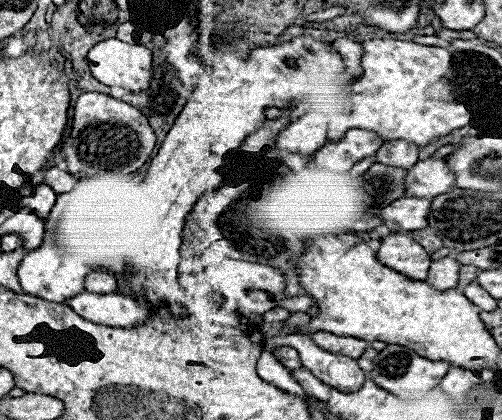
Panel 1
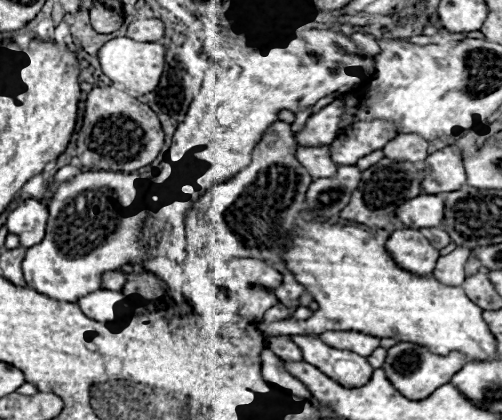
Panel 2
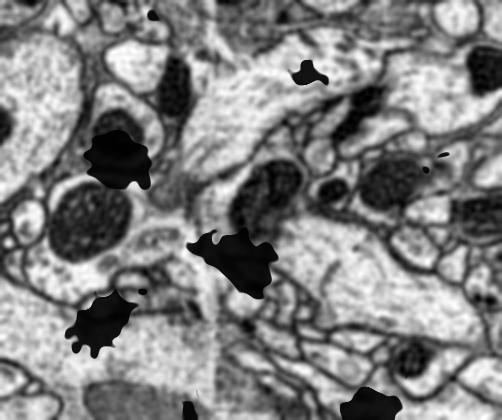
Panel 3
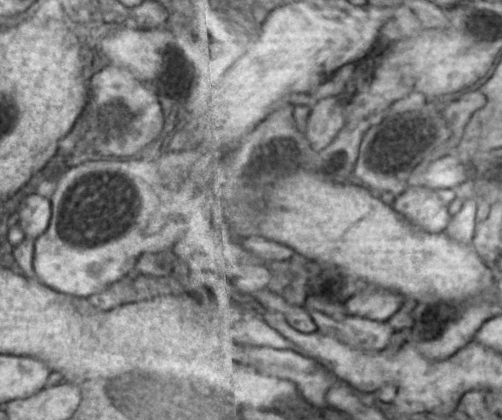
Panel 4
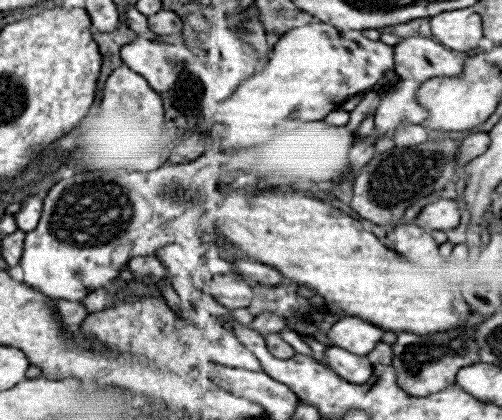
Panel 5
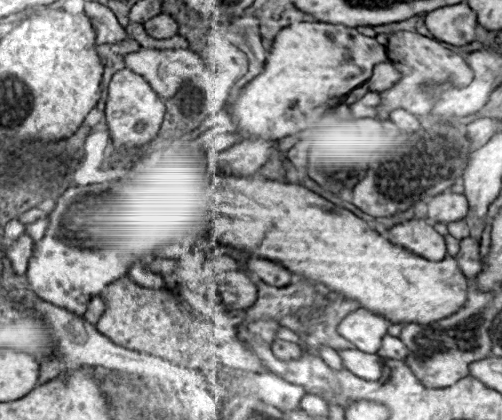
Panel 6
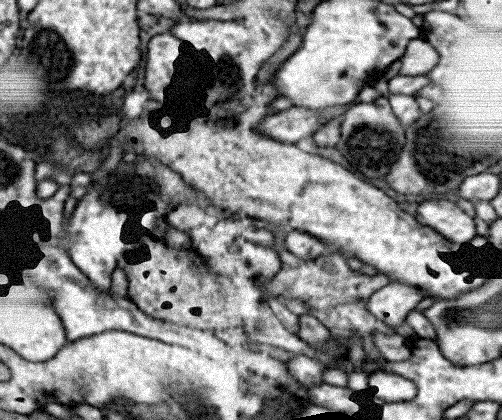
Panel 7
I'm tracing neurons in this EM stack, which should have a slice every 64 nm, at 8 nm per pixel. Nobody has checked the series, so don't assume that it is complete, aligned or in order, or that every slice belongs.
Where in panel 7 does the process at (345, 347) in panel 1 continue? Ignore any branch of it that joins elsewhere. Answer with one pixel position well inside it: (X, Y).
(392, 305)

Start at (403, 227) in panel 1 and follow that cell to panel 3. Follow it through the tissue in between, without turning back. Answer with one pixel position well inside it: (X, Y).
(437, 210)

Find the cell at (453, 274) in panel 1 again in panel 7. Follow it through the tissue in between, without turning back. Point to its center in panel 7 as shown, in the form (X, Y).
(501, 231)

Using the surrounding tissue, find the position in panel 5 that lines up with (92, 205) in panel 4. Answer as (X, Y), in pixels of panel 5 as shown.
(84, 208)

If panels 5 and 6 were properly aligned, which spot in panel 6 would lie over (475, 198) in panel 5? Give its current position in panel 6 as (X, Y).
(477, 191)

